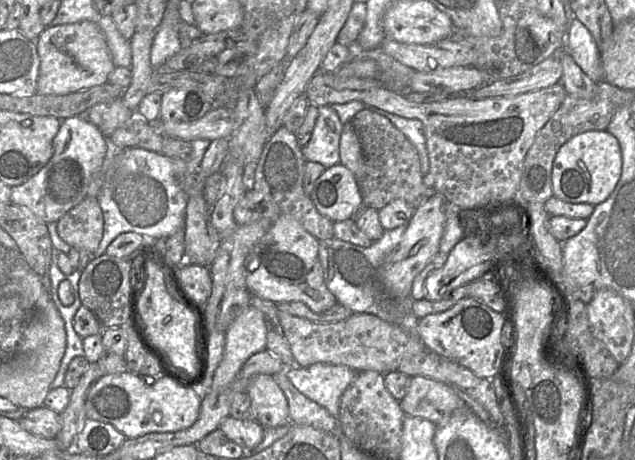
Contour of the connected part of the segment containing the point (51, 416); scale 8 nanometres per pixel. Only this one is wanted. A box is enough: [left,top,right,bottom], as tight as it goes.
[18,405,60,438]

